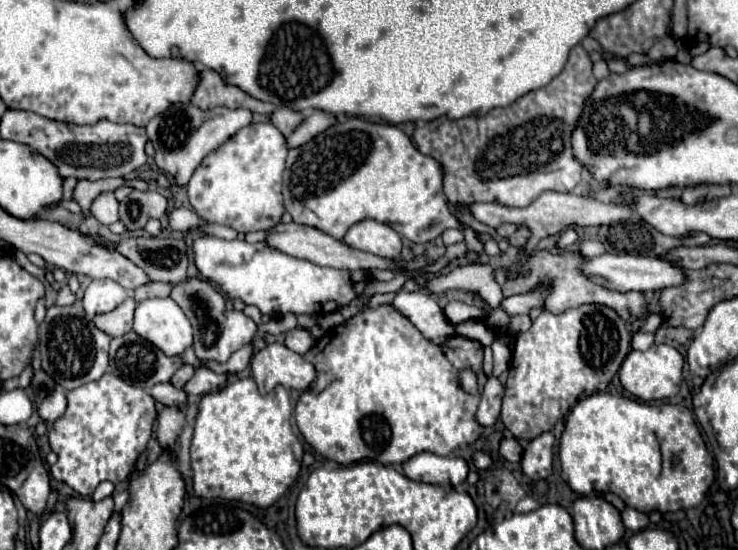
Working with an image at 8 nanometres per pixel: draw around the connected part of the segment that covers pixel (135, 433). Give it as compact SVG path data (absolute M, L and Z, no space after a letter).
M104 374L100 380L74 388L66 398L66 412L48 432L50 448L58 454L58 462L50 466L52 478L68 484L80 496L90 496L104 480L112 484L126 480L152 436L156 418L154 398L114 374Z

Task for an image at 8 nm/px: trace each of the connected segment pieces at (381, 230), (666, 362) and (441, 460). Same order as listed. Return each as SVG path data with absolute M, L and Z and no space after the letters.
M362 220L354 224L346 232L344 242L348 242L348 246L356 250L364 250L384 258L398 258L402 250L402 240L398 232L392 230L388 224L380 224L376 220Z
M654 344L646 352L632 350L626 356L620 368L620 382L630 394L634 394L640 400L646 400L646 402L664 400L678 394L680 382L682 382L682 366L684 366L684 358L676 348L668 344Z
M422 452L404 464L404 474L416 482L458 486L468 476L468 462L456 456L438 456Z

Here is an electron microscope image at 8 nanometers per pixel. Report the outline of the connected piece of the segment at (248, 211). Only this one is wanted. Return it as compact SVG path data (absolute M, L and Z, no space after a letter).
M272 122L238 130L226 144L208 154L190 178L186 188L194 212L206 222L224 224L236 232L274 228L284 214L282 174L286 154L286 138Z

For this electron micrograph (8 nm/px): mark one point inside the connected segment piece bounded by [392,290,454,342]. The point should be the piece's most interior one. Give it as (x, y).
(420, 309)

